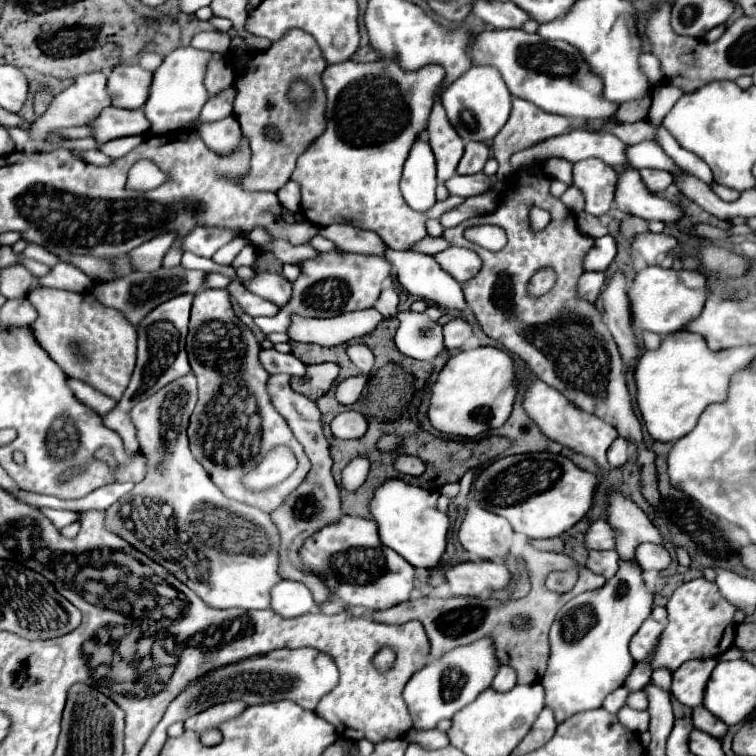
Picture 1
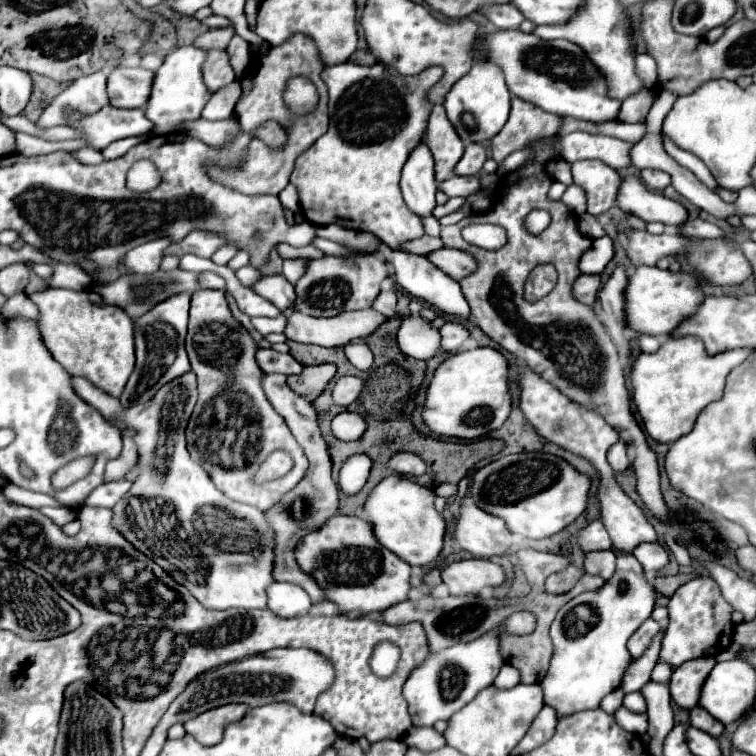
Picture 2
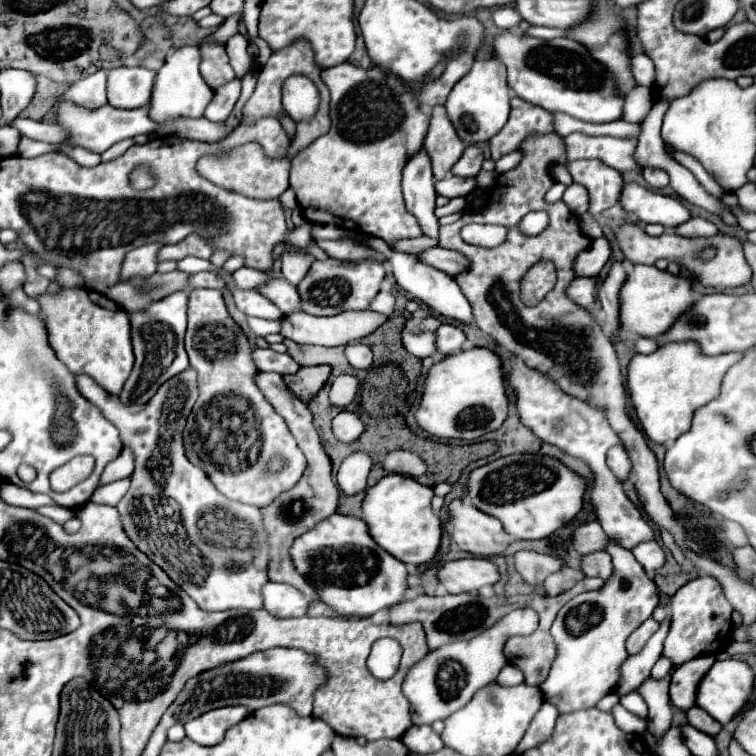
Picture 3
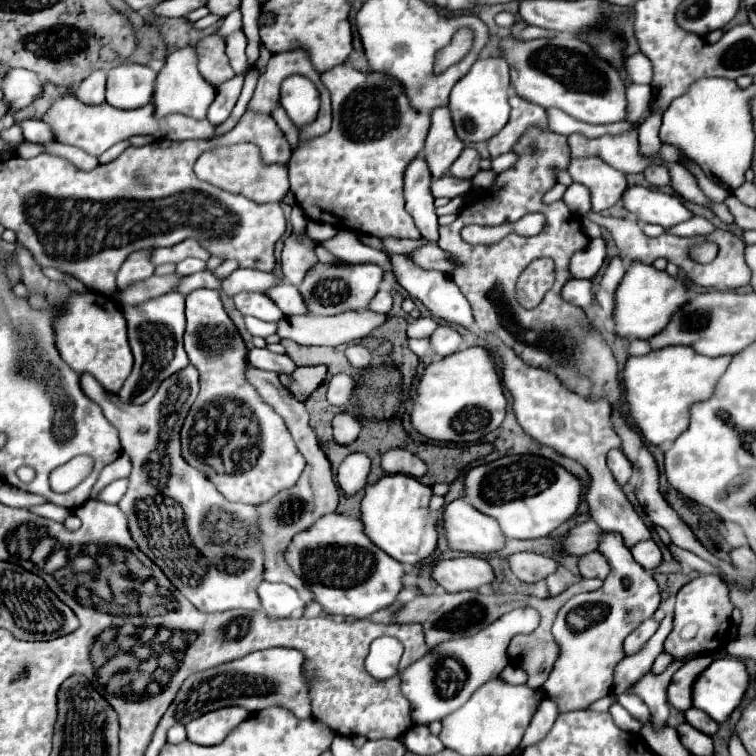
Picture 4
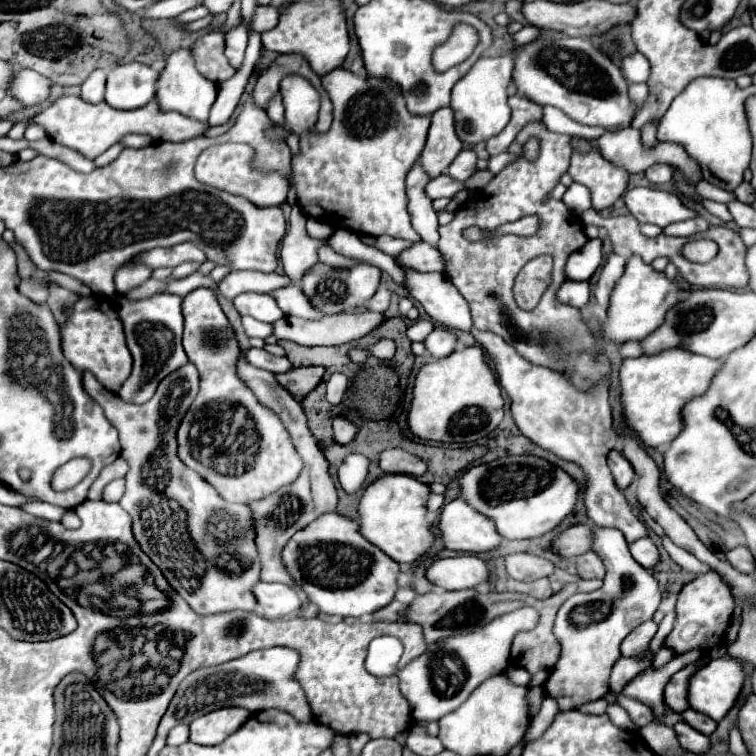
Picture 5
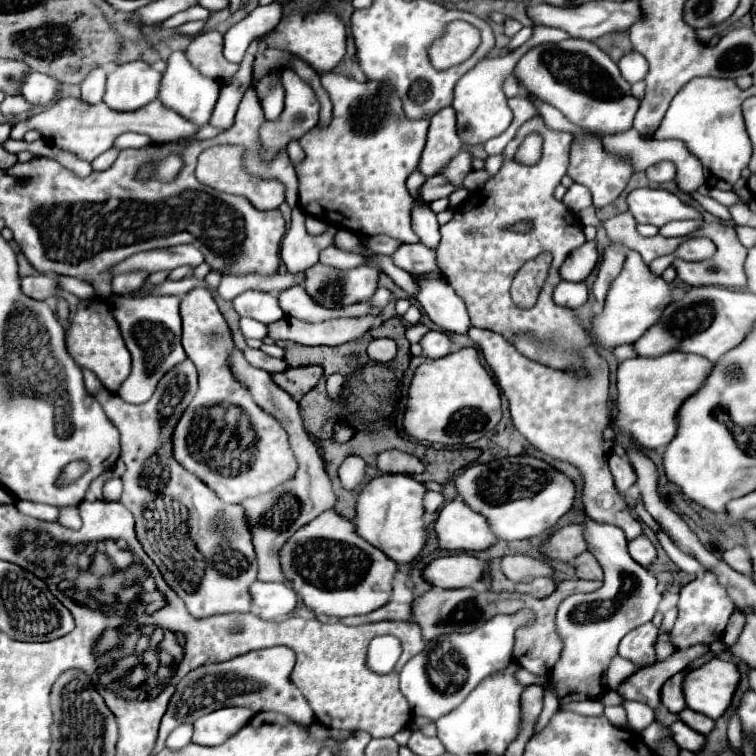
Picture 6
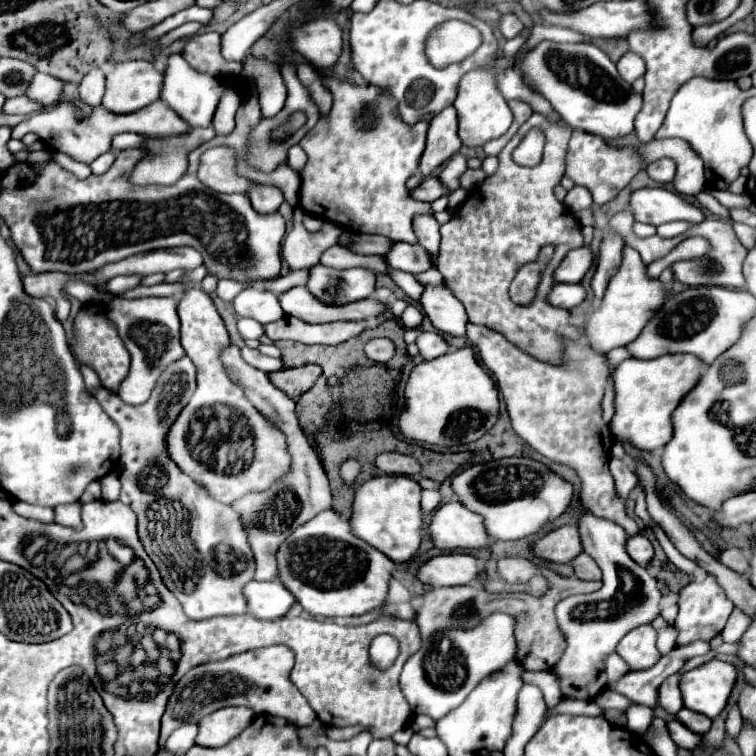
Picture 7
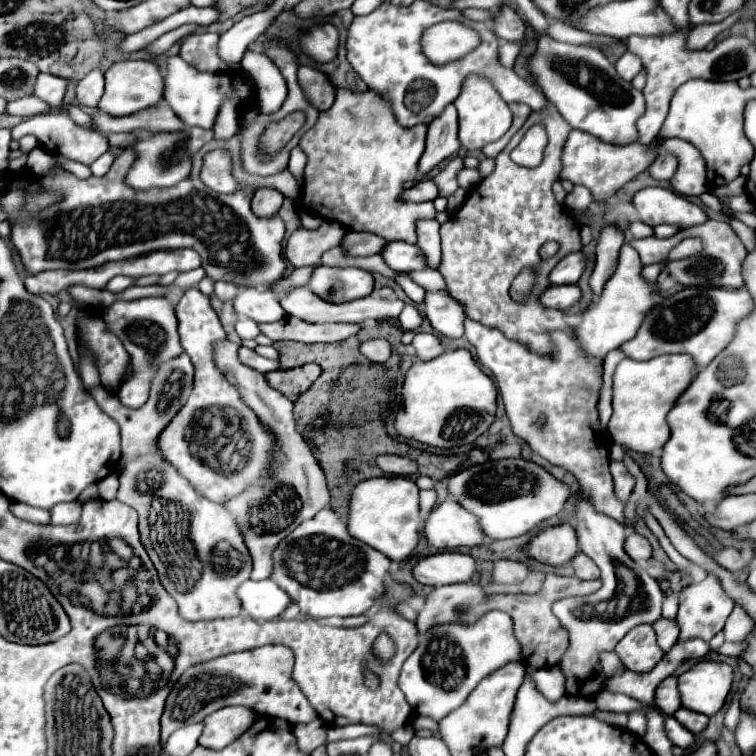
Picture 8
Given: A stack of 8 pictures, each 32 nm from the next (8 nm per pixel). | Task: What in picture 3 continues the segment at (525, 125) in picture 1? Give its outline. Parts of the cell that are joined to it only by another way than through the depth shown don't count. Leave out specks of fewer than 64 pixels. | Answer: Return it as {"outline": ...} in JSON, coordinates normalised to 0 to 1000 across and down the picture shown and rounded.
{"outline":[[[680,127],[669,167],[648,185],[651,212],[661,212],[661,206],[685,198],[690,185],[696,185],[698,180],[728,175],[733,175],[733,153],[720,143],[698,138],[696,132]]]}

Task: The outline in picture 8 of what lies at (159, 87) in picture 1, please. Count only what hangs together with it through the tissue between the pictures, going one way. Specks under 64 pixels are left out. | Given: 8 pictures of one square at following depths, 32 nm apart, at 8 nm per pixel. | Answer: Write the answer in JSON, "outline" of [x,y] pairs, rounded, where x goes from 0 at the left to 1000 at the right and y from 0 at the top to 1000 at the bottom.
{"outline":[[[235,71],[222,77],[222,98],[217,106],[217,132],[233,148],[233,153],[238,153],[238,159],[243,164],[265,167],[265,169],[280,169],[294,135],[302,127],[312,130],[315,138],[333,127],[333,111],[320,95],[310,95],[310,98],[262,95],[249,82],[243,82]]]}

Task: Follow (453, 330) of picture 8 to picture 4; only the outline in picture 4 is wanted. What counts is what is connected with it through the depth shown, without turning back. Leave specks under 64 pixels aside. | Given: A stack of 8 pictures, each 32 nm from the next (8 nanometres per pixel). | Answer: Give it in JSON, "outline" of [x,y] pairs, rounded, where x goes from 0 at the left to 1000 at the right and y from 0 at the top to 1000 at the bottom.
{"outline":[[[513,336],[513,341],[519,347],[519,357],[521,357],[526,376],[542,389],[545,397],[556,397],[566,407],[571,421],[577,421],[579,426],[598,429],[598,431],[614,431],[614,434],[627,431],[622,402],[614,394],[614,389],[608,386],[608,381],[603,381],[603,376],[595,370],[593,362],[577,360],[577,357],[561,357],[550,352],[537,336]]]}

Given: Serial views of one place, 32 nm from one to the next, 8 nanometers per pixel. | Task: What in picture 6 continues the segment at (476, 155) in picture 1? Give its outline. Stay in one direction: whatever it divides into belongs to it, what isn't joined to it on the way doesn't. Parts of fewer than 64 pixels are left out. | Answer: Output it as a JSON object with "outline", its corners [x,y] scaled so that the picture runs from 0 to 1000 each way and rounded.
{"outline":[[[608,201],[606,206],[598,209],[598,214],[590,220],[590,225],[585,228],[598,243],[608,246],[614,241],[614,235],[624,228],[624,212],[627,206],[619,201]]]}

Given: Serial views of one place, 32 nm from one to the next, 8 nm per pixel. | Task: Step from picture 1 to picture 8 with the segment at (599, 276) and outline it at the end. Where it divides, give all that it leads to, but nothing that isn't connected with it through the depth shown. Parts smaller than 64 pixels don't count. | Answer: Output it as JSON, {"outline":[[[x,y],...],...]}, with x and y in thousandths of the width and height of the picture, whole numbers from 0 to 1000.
{"outline":[[[743,376],[743,378],[728,378],[717,392],[714,399],[725,407],[738,407],[738,410],[749,410],[759,402],[765,402],[770,394],[770,384],[762,376]]]}

